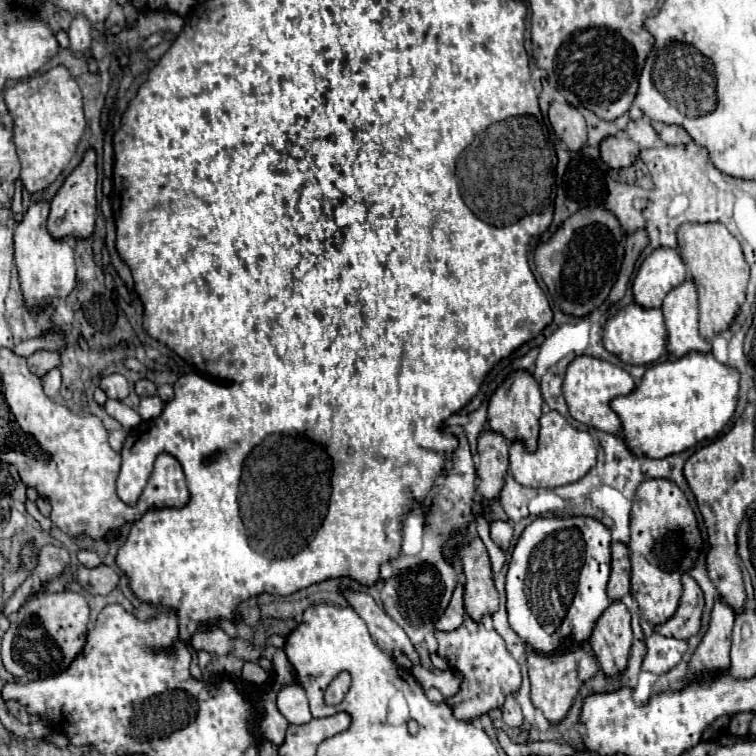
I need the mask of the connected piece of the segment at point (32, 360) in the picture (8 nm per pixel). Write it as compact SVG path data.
M35 351L31 357L27 357L27 365L31 373L43 377L47 371L59 365L59 351Z

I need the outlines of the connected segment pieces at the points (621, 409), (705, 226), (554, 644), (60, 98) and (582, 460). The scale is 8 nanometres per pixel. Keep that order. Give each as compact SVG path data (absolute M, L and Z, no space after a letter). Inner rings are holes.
M687 353L681 359L651 365L643 375L641 385L635 387L629 395L615 397L611 401L611 407L623 423L623 439L627 441L631 451L635 455L663 459L667 455L681 453L703 439L717 437L735 415L737 401L739 401L739 371L735 367L719 363L713 357L713 353Z
M685 223L679 233L679 253L697 283L699 293L699 333L711 341L715 335L729 329L741 303L749 281L749 265L743 257L739 241L721 223Z
M539 517L535 519L521 535L519 543L515 545L511 563L509 563L509 571L507 571L507 613L509 613L509 625L511 629L519 635L519 639L535 653L539 655L559 655L563 651L563 647L569 641L575 641L579 645L585 645L591 637L591 631L595 627L595 621L601 617L603 609L607 609L607 605L611 603L607 597L607 581L609 581L609 569L611 569L611 531L599 523L597 519L591 517L567 517L567 519L559 519L559 517Z
M53 67L9 87L5 91L5 103L13 117L13 135L21 159L21 183L31 195L39 193L61 175L81 141L85 131L81 89L65 67Z
M549 411L541 415L541 433L539 433L539 449L535 453L529 453L523 443L515 441L509 445L509 455L511 455L511 473L517 483L525 487L545 487L545 489L555 489L559 485L575 483L579 481L591 467L595 467L595 441L587 431L579 431L567 423L563 415L557 411Z

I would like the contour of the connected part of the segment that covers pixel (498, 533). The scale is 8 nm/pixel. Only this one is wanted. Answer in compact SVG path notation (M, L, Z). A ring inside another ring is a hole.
M493 521L491 523L491 539L503 549L507 551L509 545L511 545L511 539L513 539L513 529L509 523L505 521Z

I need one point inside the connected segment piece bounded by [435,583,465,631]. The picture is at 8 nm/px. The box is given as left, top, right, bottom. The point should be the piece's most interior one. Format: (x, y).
(453, 617)

